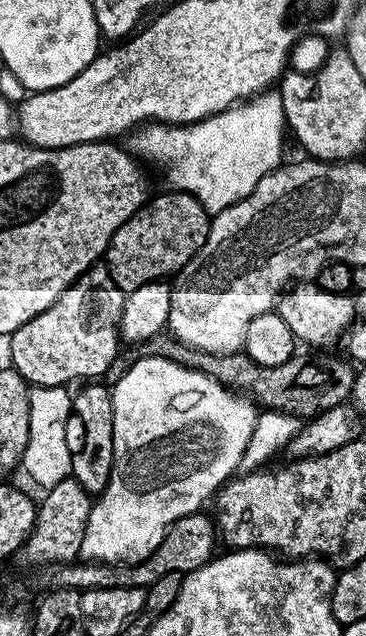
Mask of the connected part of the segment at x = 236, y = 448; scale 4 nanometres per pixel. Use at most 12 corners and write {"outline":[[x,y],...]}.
{"outline":[[141,357],[80,558],[128,565],[242,466],[259,407]]}

